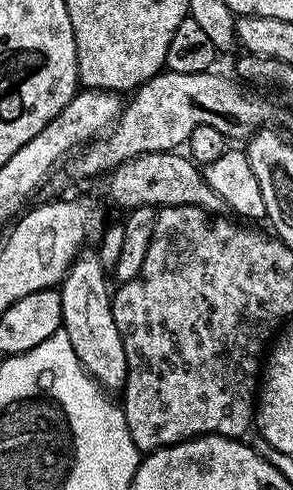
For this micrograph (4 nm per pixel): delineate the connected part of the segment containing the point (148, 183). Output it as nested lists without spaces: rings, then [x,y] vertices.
[[[181,151],[153,152],[124,162],[105,177],[106,192],[114,204],[123,210],[134,208],[171,208],[196,206],[206,212],[221,213],[226,208],[224,198],[208,186],[203,169]]]

